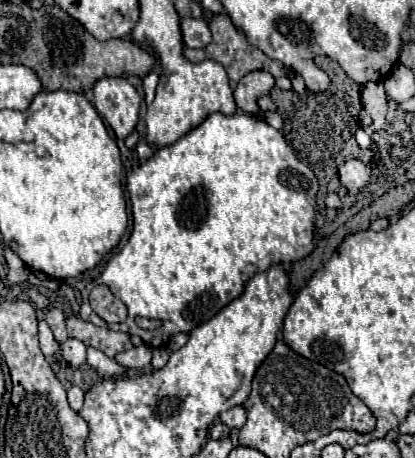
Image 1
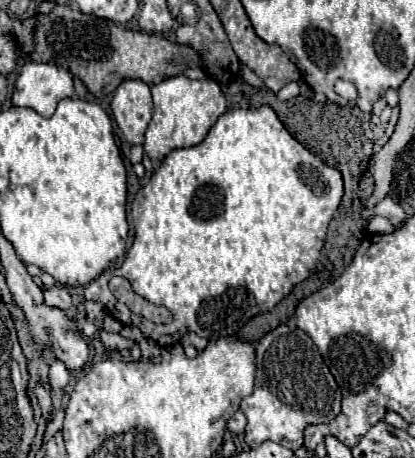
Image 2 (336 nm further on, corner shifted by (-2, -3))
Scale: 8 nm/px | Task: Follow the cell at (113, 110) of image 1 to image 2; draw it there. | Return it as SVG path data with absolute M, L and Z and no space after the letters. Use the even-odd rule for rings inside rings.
M122 81L112 99L114 119L130 145L144 143L146 127L152 119L150 87L144 81Z

